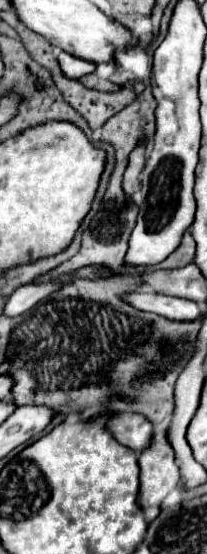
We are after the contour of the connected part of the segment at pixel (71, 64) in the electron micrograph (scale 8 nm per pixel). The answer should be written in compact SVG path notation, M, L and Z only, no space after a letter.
M64 52L58 54L58 62L60 62L64 76L72 78L72 80L82 78L82 76L96 70L96 66L92 66L92 62L80 62L80 58L72 58L70 54L64 54Z

